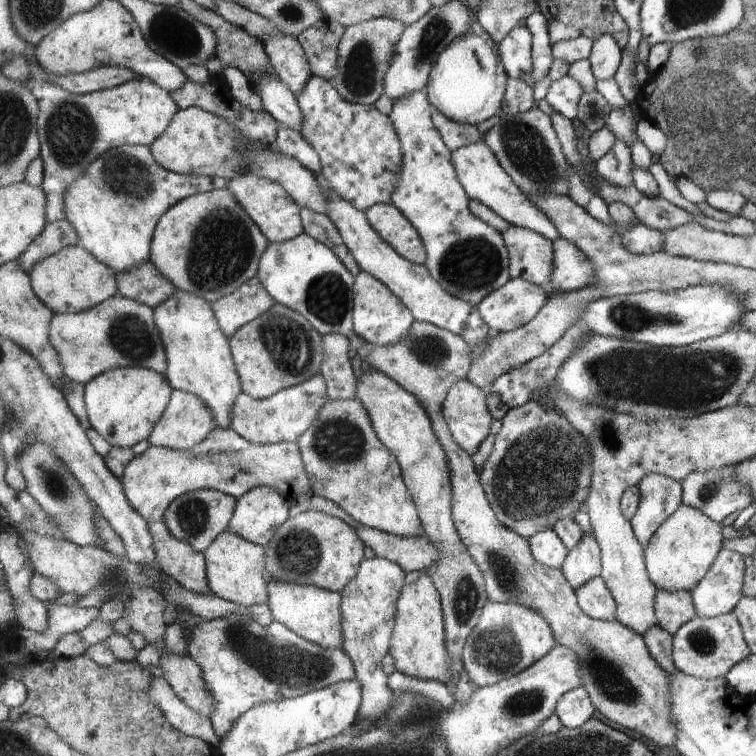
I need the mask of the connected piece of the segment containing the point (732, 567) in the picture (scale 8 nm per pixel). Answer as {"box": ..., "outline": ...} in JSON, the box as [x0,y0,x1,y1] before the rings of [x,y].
{"box":[688,548,744,617],"outline":[[[722,548],[699,582],[688,590],[697,617],[731,613],[742,597],[744,562],[741,555]]]}

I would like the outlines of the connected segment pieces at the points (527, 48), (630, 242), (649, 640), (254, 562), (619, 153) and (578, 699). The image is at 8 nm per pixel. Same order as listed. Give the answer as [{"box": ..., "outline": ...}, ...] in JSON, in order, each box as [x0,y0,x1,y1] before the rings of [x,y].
[{"box":[499,23,534,86],"outline":[[[523,23],[514,28],[506,39],[499,45],[499,54],[507,74],[517,80],[524,80],[533,86],[534,73],[533,54],[534,35]]]},{"box":[619,224,663,255],"outline":[[[637,224],[619,236],[623,248],[631,254],[650,255],[663,251],[663,235],[648,226]]]},{"box":[640,625,677,674],"outline":[[[653,625],[640,637],[651,658],[666,674],[673,674],[677,671],[671,658],[672,636],[668,632],[665,632],[659,625]]]},{"box":[204,528,270,607],"outline":[[[229,528],[214,540],[204,554],[213,594],[244,607],[268,604],[270,574],[266,565],[266,547],[248,541]]]},{"box":[592,139,632,187],"outline":[[[615,139],[611,150],[596,160],[592,168],[599,177],[613,187],[628,187],[632,184],[630,150],[620,140]]]},{"box":[556,686,594,728],"outline":[[[583,686],[575,687],[561,697],[556,708],[565,727],[577,728],[587,722],[593,714],[594,705]]]}]

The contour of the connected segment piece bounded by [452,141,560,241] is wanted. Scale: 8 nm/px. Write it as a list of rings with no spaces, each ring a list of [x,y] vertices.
[[[481,141],[453,151],[452,161],[458,171],[459,180],[471,199],[482,202],[515,227],[534,230],[552,241],[560,237],[560,232],[552,224],[551,219],[532,204],[487,143]]]

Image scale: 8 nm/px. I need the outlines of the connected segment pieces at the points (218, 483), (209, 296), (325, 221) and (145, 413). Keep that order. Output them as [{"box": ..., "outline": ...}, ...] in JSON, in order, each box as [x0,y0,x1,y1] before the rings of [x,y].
[{"box":[121,427,313,523],"outline":[[[221,427],[211,431],[211,434],[203,442],[186,451],[176,451],[167,447],[152,445],[127,465],[125,474],[121,479],[130,503],[149,523],[163,521],[167,509],[173,502],[184,494],[194,493],[198,490],[213,489],[230,494],[236,499],[260,486],[270,486],[291,501],[297,496],[303,496],[303,494],[313,495],[310,478],[302,459],[302,450],[297,442],[285,441],[271,443],[270,445],[256,445],[237,434],[233,429],[222,429]]]},{"box":[150,188,270,304],"outline":[[[225,188],[193,195],[173,205],[158,222],[150,260],[177,289],[196,294],[212,304],[233,294],[246,282],[258,276],[262,254],[270,243],[254,218],[251,218],[229,189]]]},{"box":[301,207,361,276],"outline":[[[303,207],[301,224],[303,224],[303,233],[310,234],[314,240],[327,246],[345,264],[345,268],[353,276],[358,275],[361,268],[346,248],[340,233],[329,215]]]},{"box":[84,367,174,449],"outline":[[[121,367],[101,373],[84,387],[84,402],[91,426],[103,435],[114,447],[122,449],[134,448],[136,444],[149,440],[155,427],[162,420],[163,413],[172,399],[174,387],[166,375],[147,367]]]}]

